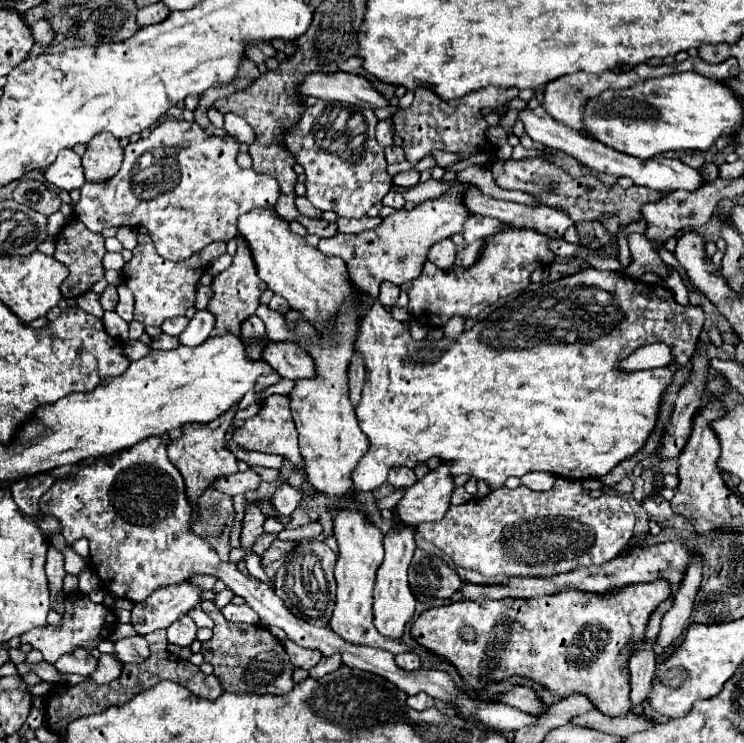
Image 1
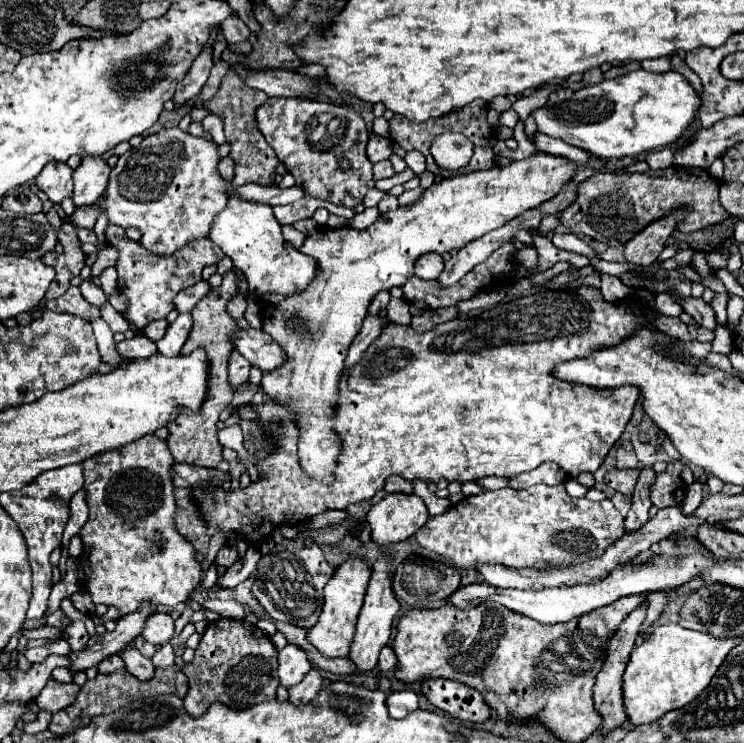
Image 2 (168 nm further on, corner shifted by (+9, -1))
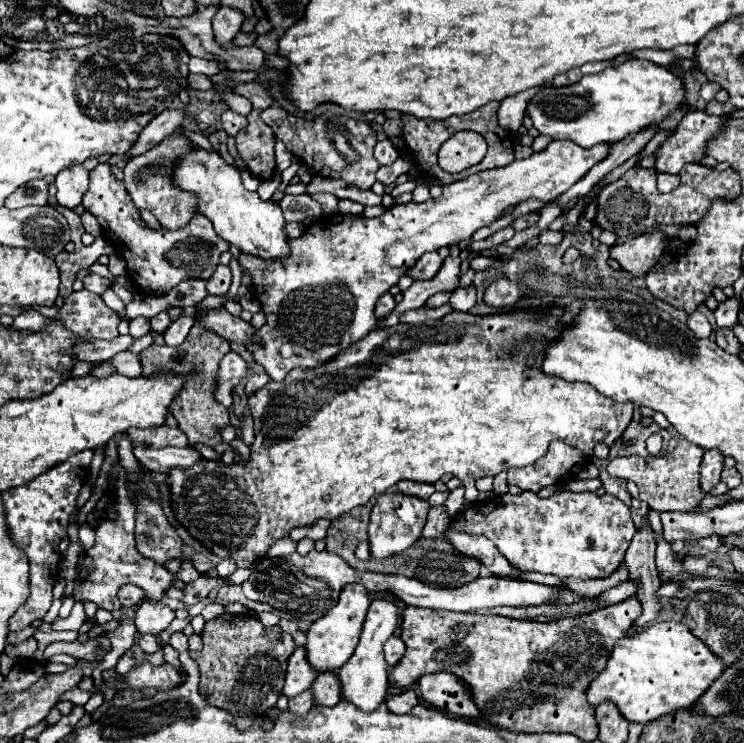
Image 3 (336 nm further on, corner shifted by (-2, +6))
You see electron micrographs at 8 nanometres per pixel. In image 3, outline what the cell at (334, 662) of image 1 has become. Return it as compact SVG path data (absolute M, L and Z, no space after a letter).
M303 691L303 695L295 695L291 701L289 701L289 711L297 717L303 717L311 707L315 705L315 699L313 699L313 691Z

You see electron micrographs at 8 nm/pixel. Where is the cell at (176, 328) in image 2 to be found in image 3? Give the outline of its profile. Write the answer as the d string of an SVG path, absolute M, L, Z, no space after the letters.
M187 315L179 317L177 321L173 321L169 325L169 329L165 331L165 345L173 345L173 347L181 345L185 341L189 329L193 327L193 323L195 323L195 317L187 317Z

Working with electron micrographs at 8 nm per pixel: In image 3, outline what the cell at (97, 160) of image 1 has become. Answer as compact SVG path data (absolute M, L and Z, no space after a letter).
M99 163L91 173L91 183L87 193L83 195L83 207L91 211L107 239L111 239L117 253L127 263L127 277L133 283L137 291L143 291L147 295L163 295L177 287L185 279L209 279L217 265L219 255L223 251L229 251L229 243L215 235L215 229L211 227L211 221L203 215L195 215L187 227L179 231L167 231L167 229L149 229L141 217L139 211L133 207L131 197L123 189L123 183L115 179L111 173L109 163Z

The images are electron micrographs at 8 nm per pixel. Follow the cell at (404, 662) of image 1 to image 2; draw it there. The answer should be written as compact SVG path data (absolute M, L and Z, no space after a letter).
M386 646L386 648L382 648L382 652L380 652L378 670L380 670L380 672L388 672L388 670L394 670L394 668L396 668L396 654L394 654L392 646Z

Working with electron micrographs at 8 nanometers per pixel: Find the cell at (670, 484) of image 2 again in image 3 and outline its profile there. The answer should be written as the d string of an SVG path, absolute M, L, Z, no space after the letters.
M693 443L677 445L673 453L663 457L615 457L607 465L607 473L611 477L633 481L639 487L639 499L645 501L655 511L691 511L701 499L699 487L699 465L701 465L703 449L695 447Z

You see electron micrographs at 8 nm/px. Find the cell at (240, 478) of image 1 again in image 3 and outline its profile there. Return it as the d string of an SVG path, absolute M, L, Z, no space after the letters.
M135 447L137 461L157 473L169 473L173 467L187 469L201 461L201 453L193 447L163 447L163 449L149 449L149 447Z

